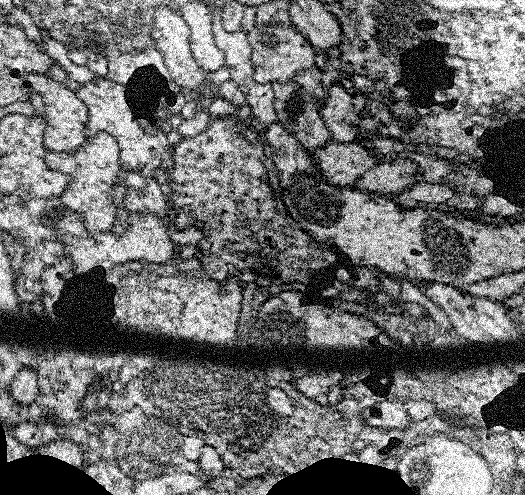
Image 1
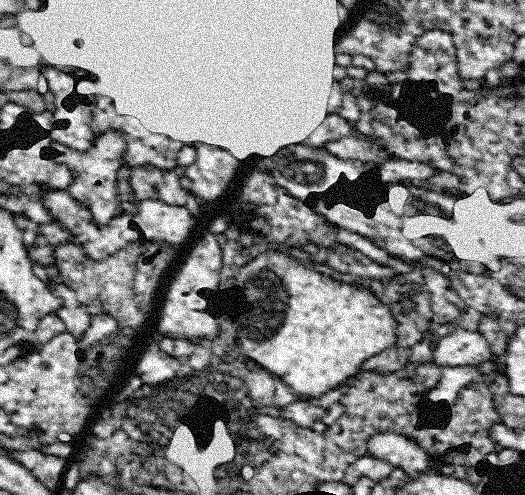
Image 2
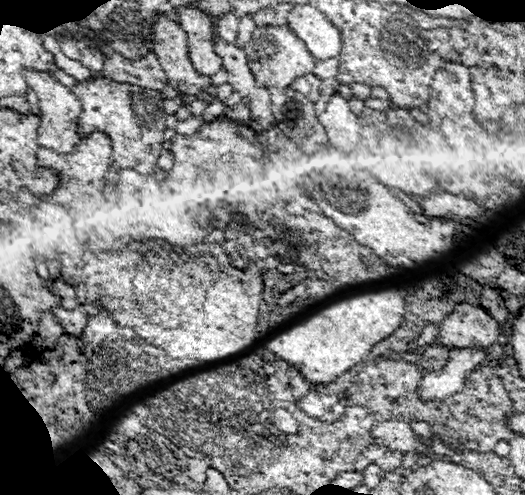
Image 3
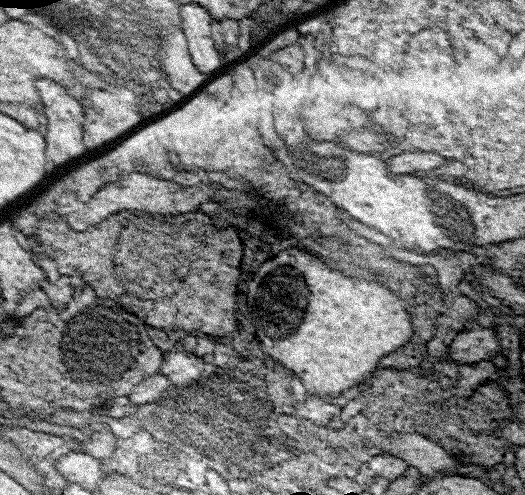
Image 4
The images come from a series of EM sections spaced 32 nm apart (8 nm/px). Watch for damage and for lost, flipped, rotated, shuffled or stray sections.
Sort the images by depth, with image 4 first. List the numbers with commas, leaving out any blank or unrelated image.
4, 2, 3, 1

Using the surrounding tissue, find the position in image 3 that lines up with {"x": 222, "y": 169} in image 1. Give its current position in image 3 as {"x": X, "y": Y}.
{"x": 220, "y": 167}

